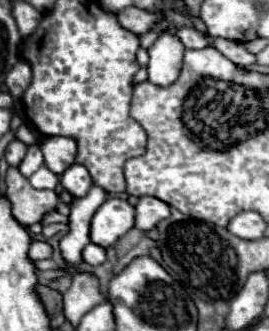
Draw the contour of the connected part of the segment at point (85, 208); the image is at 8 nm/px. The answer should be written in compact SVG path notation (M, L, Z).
M92 186L84 198L72 198L68 214L68 232L60 238L60 254L68 268L82 264L82 250L90 244L88 230L94 212L108 198L108 192L100 186Z

